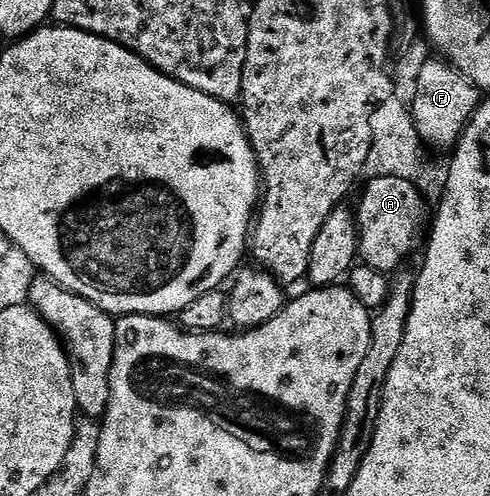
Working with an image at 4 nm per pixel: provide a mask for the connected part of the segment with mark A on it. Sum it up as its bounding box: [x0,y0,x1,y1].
[358,176,426,273]

